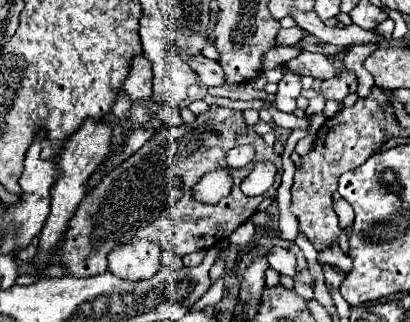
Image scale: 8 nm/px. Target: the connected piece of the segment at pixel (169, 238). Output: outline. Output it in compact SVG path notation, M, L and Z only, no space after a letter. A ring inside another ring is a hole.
M212 106L206 114L200 114L194 124L184 124L178 128L158 128L156 134L138 152L134 152L128 160L110 170L108 176L102 178L102 184L98 184L80 202L74 218L70 220L64 244L58 254L60 264L72 276L86 278L106 272L106 256L114 248L118 248L118 240L120 244L128 244L140 238L154 240L164 250L176 252L180 256L186 256L196 250L208 250L218 242L226 240L240 224L244 224L256 212L258 204L264 198L274 198L282 176L282 160L272 150L272 146L268 146L262 136L258 136L252 128L244 136L236 134L234 130L238 126L246 126L240 110ZM242 144L254 146L254 162L270 160L276 164L278 174L274 184L262 196L244 196L240 190L240 182L252 170L252 164L248 164L242 170L232 170L234 188L218 204L206 206L196 202L192 198L194 184L208 170L216 170L220 166L218 162L226 162L226 154L230 148Z

